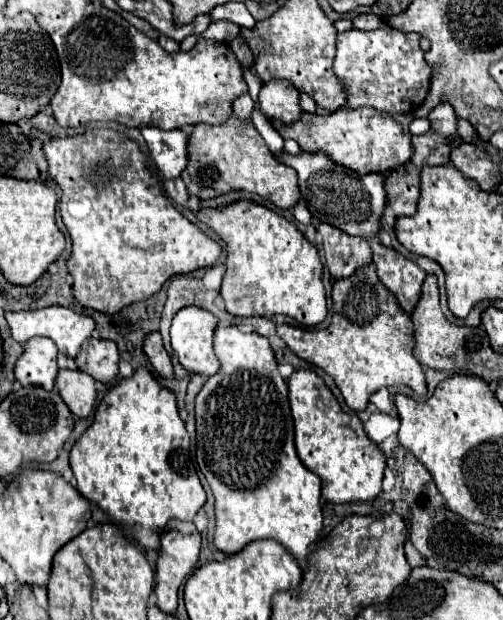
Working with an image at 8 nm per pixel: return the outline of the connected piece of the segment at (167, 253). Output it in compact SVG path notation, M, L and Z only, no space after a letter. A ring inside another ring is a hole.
M99 128L77 136L49 138L43 142L43 152L49 162L49 178L61 188L61 218L73 240L71 256L67 258L69 274L73 276L73 296L87 308L115 314L131 302L153 296L171 276L187 274L197 268L209 268L217 262L221 246L189 222L163 196L157 176L147 168L139 146L121 138L115 130Z

